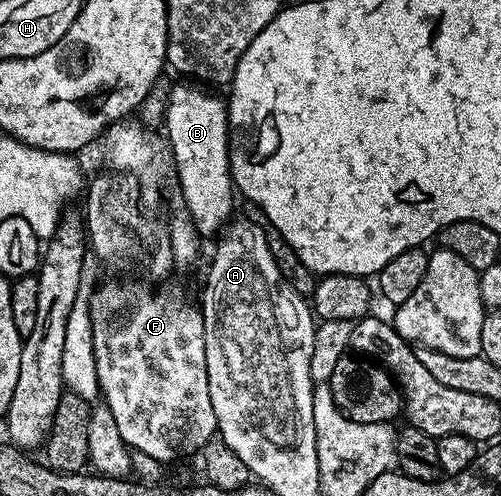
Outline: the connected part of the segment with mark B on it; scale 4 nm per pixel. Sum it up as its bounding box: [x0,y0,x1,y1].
[165,80,237,236]

